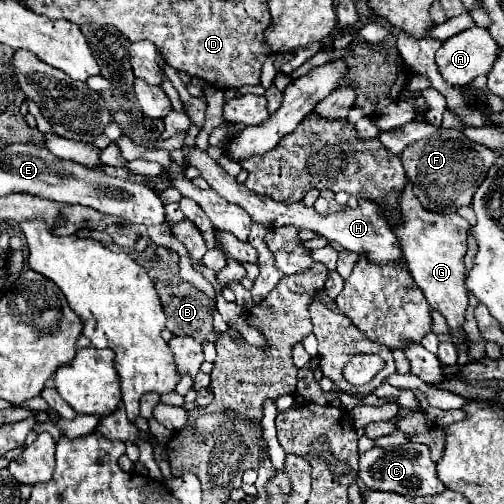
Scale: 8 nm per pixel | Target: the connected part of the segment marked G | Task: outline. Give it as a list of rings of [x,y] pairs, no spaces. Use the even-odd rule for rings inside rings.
[[[411,188],[403,190],[401,216],[405,226],[397,226],[393,232],[401,242],[401,250],[415,284],[423,290],[429,306],[441,312],[451,328],[461,328],[465,322],[465,310],[469,306],[469,292],[465,288],[467,270],[463,264],[463,256],[467,252],[467,232],[471,228],[469,222],[459,214],[439,216],[425,212]]]

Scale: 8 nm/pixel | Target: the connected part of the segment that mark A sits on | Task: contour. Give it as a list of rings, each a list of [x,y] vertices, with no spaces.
[[[473,26],[443,42],[443,46],[437,50],[437,66],[441,76],[447,80],[447,84],[467,86],[473,78],[487,74],[491,70],[491,66],[497,60],[497,54],[499,54],[499,44],[493,40],[491,32],[487,28]]]

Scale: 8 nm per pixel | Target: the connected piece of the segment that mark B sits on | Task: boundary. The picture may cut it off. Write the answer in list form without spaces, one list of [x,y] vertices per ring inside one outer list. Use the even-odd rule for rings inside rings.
[[[151,244],[145,252],[137,254],[137,262],[147,270],[149,278],[155,284],[155,290],[161,298],[161,304],[163,304],[163,310],[165,310],[165,316],[167,316],[167,328],[175,336],[187,334],[187,336],[193,336],[199,342],[205,342],[205,340],[213,342],[215,332],[213,332],[213,324],[211,324],[211,308],[215,306],[215,300],[207,298],[193,284],[179,278],[179,256],[177,256],[177,252]]]

